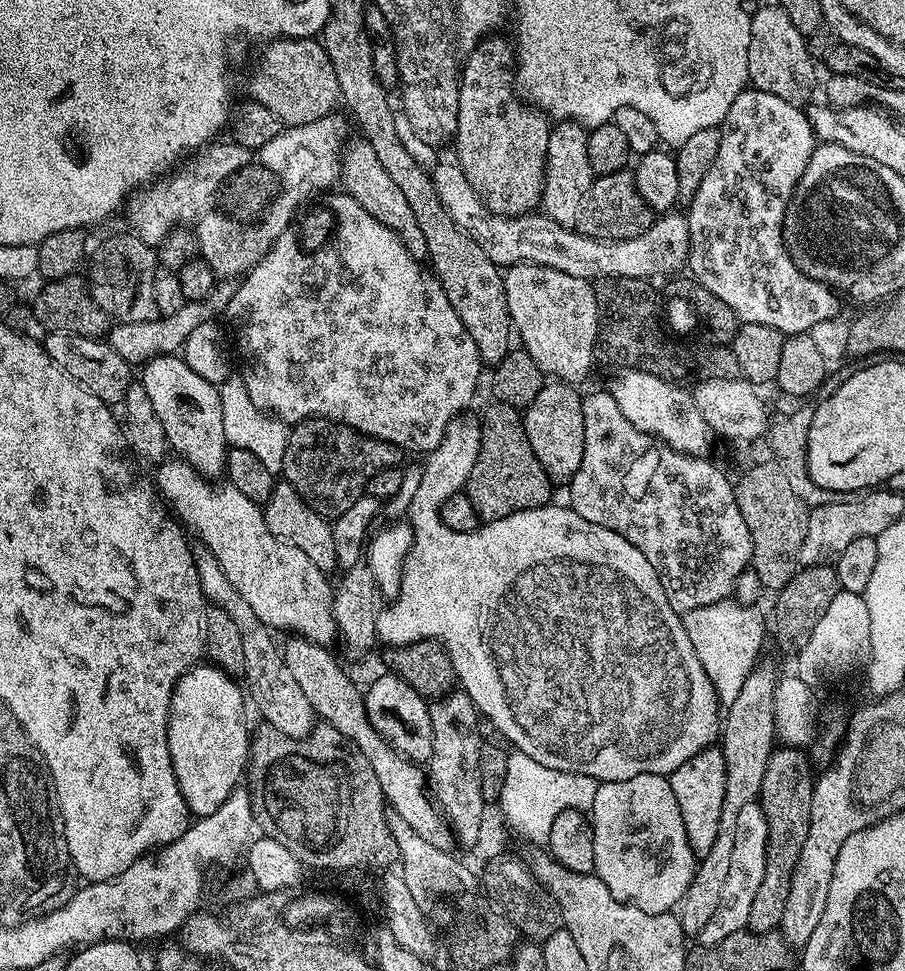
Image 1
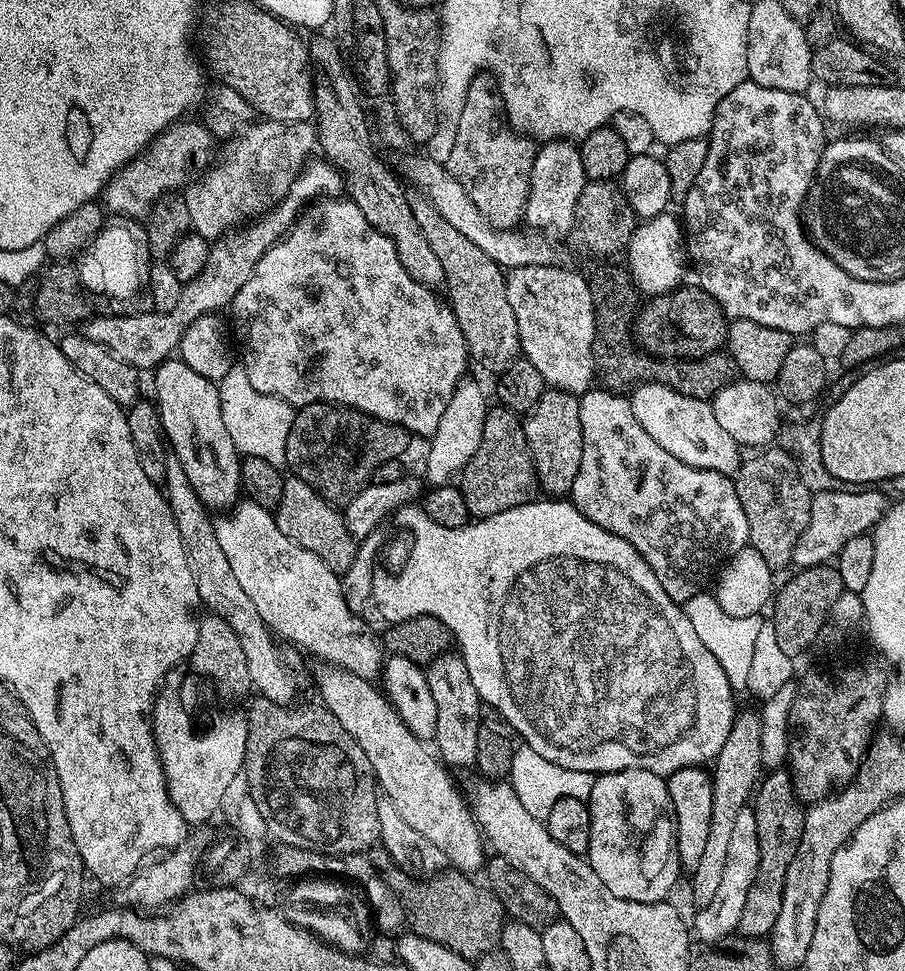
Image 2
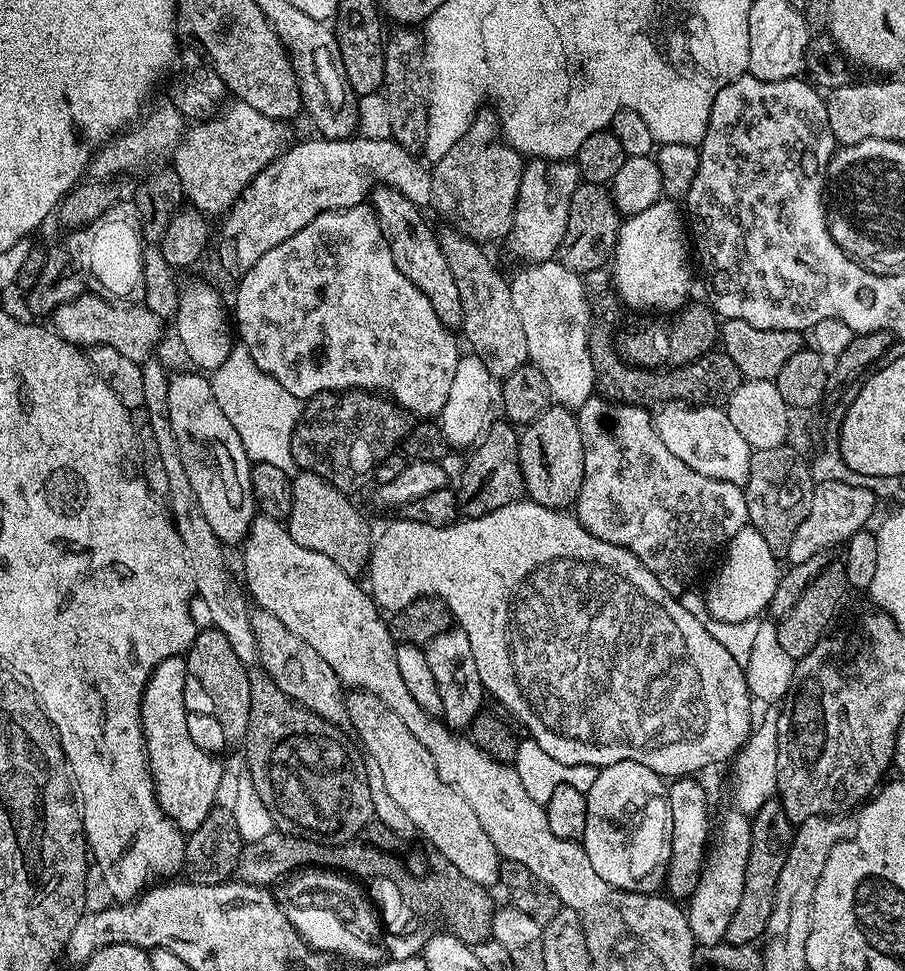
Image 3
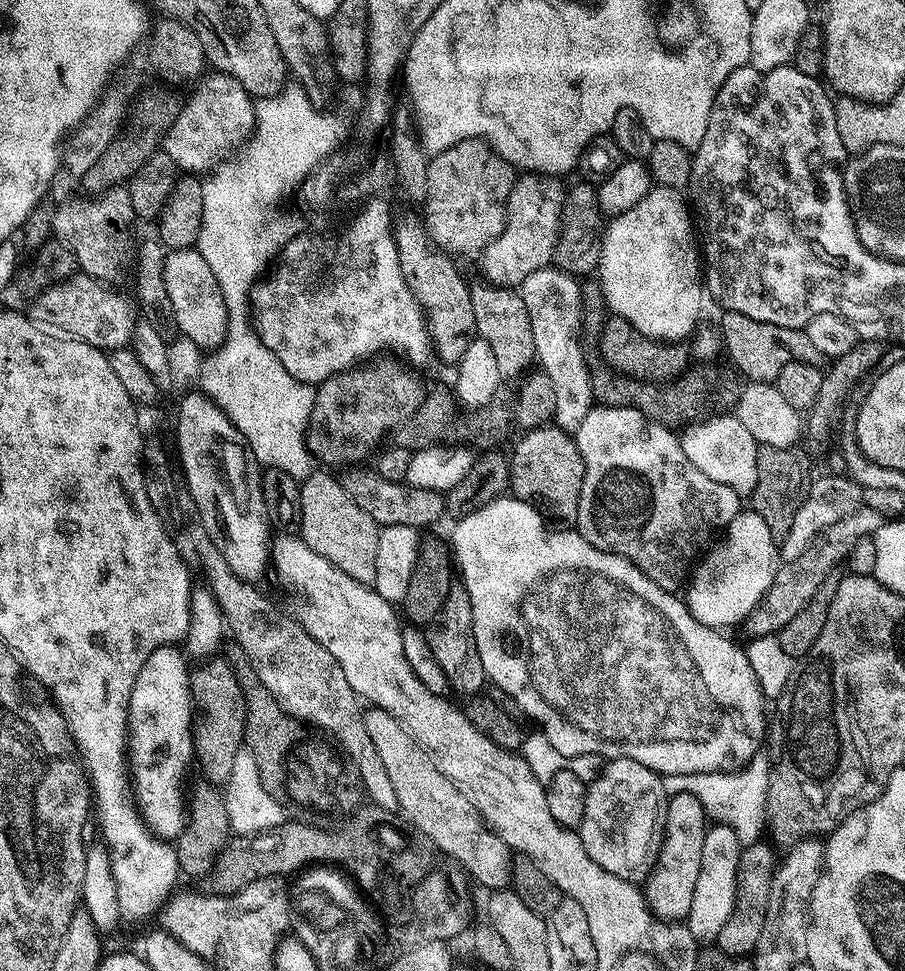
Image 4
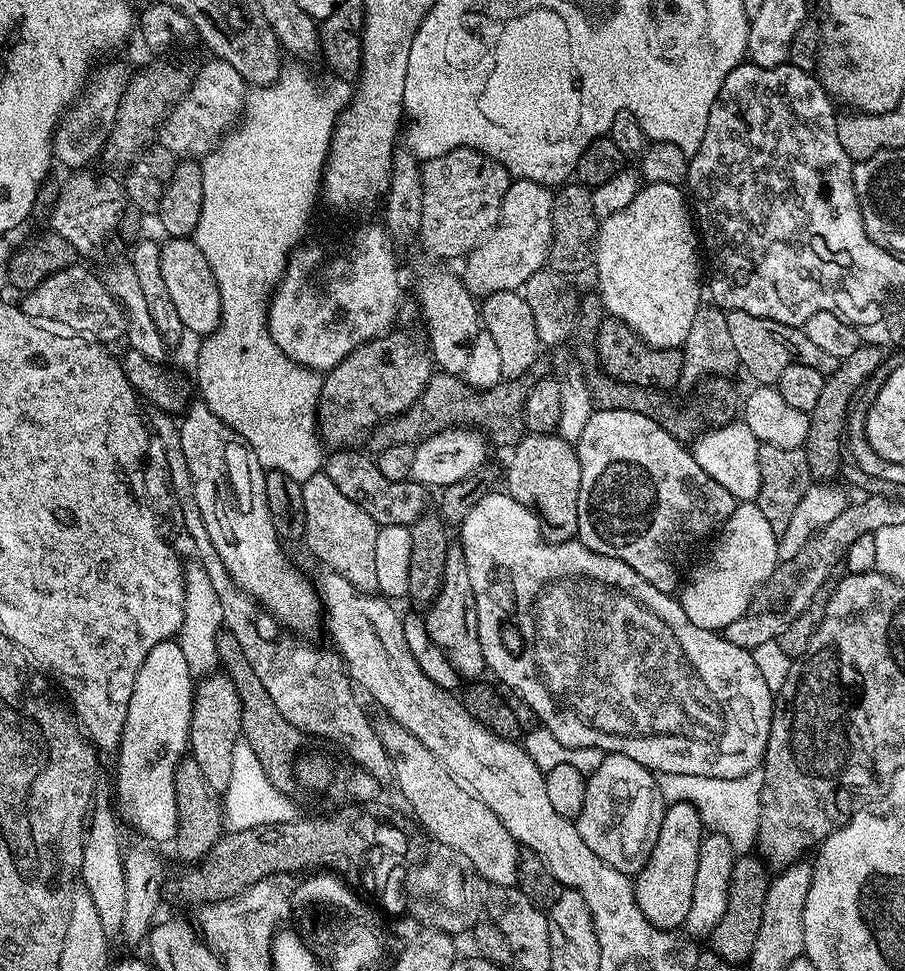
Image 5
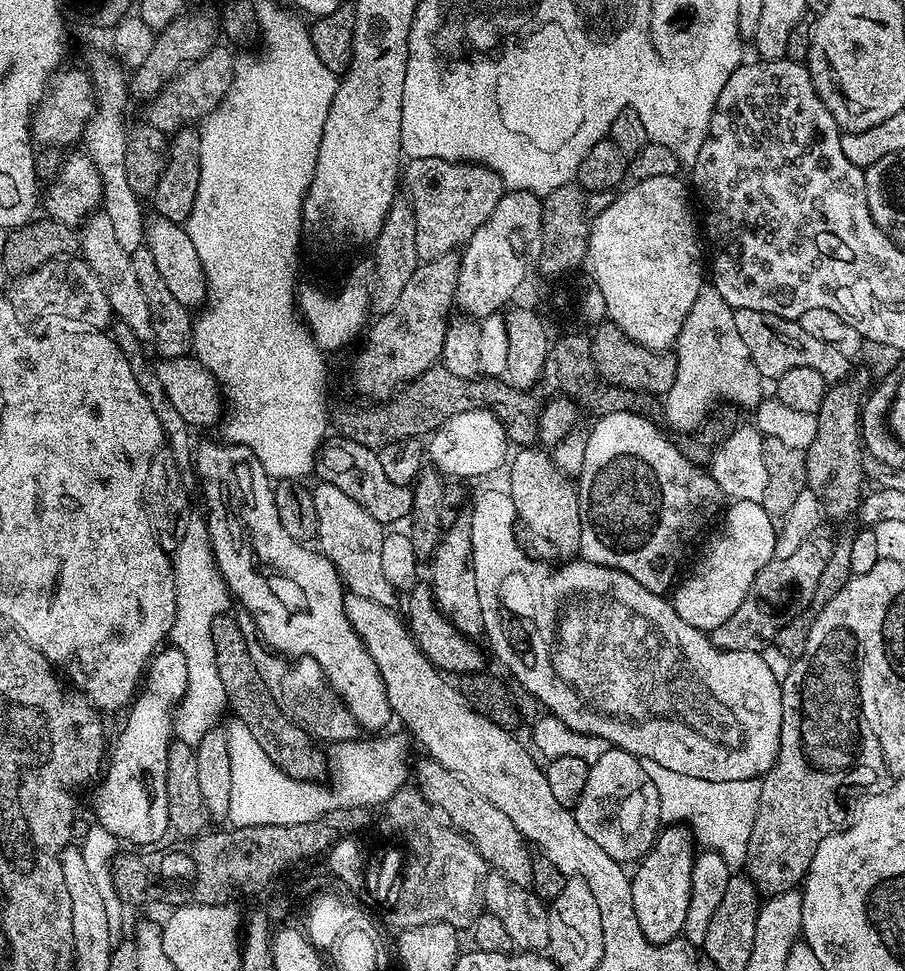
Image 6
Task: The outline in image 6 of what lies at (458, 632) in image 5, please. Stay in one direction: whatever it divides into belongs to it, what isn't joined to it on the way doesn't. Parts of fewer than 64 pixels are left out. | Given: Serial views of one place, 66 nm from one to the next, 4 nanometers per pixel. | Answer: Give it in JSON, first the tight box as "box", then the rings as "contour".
{"box":[430,516,484,637],"contour":[[[460,516],[452,525],[443,529],[436,551],[430,557],[432,580],[430,587],[436,595],[440,611],[451,618],[469,637],[479,637],[484,631],[482,606],[478,602],[478,582],[472,569],[472,518]]]}

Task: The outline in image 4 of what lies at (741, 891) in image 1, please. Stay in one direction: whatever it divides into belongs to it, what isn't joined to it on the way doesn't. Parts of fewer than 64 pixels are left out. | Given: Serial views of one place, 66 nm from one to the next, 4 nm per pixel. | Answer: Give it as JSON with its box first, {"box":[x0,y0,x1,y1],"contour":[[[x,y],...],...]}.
{"box":[686,823,741,945],"contour":[[[713,823],[706,834],[706,842],[702,842],[702,867],[698,869],[698,882],[694,882],[694,899],[690,901],[690,914],[686,923],[690,934],[695,938],[697,945],[711,945],[722,930],[726,918],[730,918],[730,910],[734,910],[734,894],[738,882],[738,862],[740,861],[741,843],[738,834],[728,825]]]}

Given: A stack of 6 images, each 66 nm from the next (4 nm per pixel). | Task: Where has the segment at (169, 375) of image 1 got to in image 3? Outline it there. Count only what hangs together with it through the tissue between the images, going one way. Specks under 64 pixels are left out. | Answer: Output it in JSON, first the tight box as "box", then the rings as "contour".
{"box":[169,371,258,545],"contour":[[[189,371],[169,379],[171,429],[178,442],[186,475],[190,478],[191,489],[198,498],[206,521],[225,545],[239,545],[258,515],[250,486],[253,461],[248,459],[242,438],[238,438],[238,430],[230,426],[226,414],[222,414],[218,407],[211,379],[199,371]]]}

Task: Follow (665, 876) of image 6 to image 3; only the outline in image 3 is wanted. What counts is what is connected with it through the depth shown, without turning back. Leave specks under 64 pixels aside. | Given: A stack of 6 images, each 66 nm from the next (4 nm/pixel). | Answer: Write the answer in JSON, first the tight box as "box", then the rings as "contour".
{"box":[664,776,710,902],"contour":[[[682,776],[668,784],[672,831],[668,845],[668,873],[664,879],[664,888],[667,895],[677,902],[687,901],[694,894],[700,875],[706,870],[706,853],[710,848],[708,792],[696,780],[699,779]]]}

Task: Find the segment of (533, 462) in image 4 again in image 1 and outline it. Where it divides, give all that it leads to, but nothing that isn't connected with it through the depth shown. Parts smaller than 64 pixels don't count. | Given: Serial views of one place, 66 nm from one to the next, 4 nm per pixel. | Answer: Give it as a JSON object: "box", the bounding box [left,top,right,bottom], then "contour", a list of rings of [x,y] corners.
{"box":[523,379,584,485],"contour":[[[553,379],[551,382],[545,382],[542,390],[538,390],[538,398],[530,402],[530,406],[523,409],[524,429],[526,438],[530,438],[530,446],[542,462],[542,470],[552,480],[553,485],[567,485],[574,478],[578,466],[582,466],[582,450],[584,449],[584,423],[582,422],[582,406],[584,401],[581,393],[576,393],[577,389],[571,384],[565,384],[564,381]]]}

